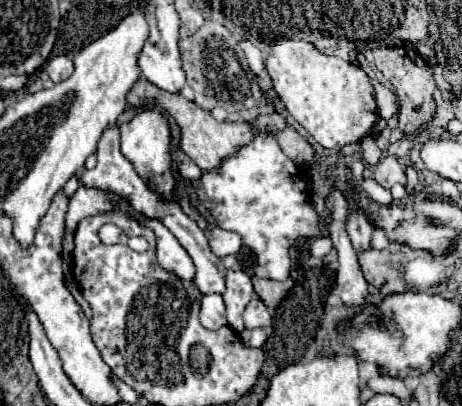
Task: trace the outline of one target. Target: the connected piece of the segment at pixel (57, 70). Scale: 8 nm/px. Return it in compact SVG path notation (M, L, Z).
M59 55L45 65L45 71L53 79L53 83L61 83L73 73L73 61L67 55Z

